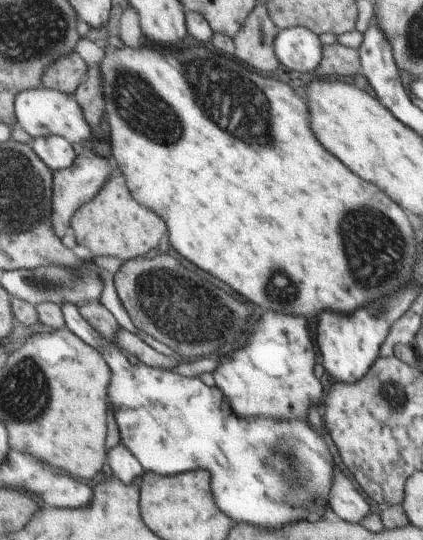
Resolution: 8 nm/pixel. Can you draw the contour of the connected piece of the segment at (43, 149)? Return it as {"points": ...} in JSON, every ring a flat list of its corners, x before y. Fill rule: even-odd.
{"points":[[58,135,38,137,32,144,32,150,52,172,68,168,77,157,74,146]]}

